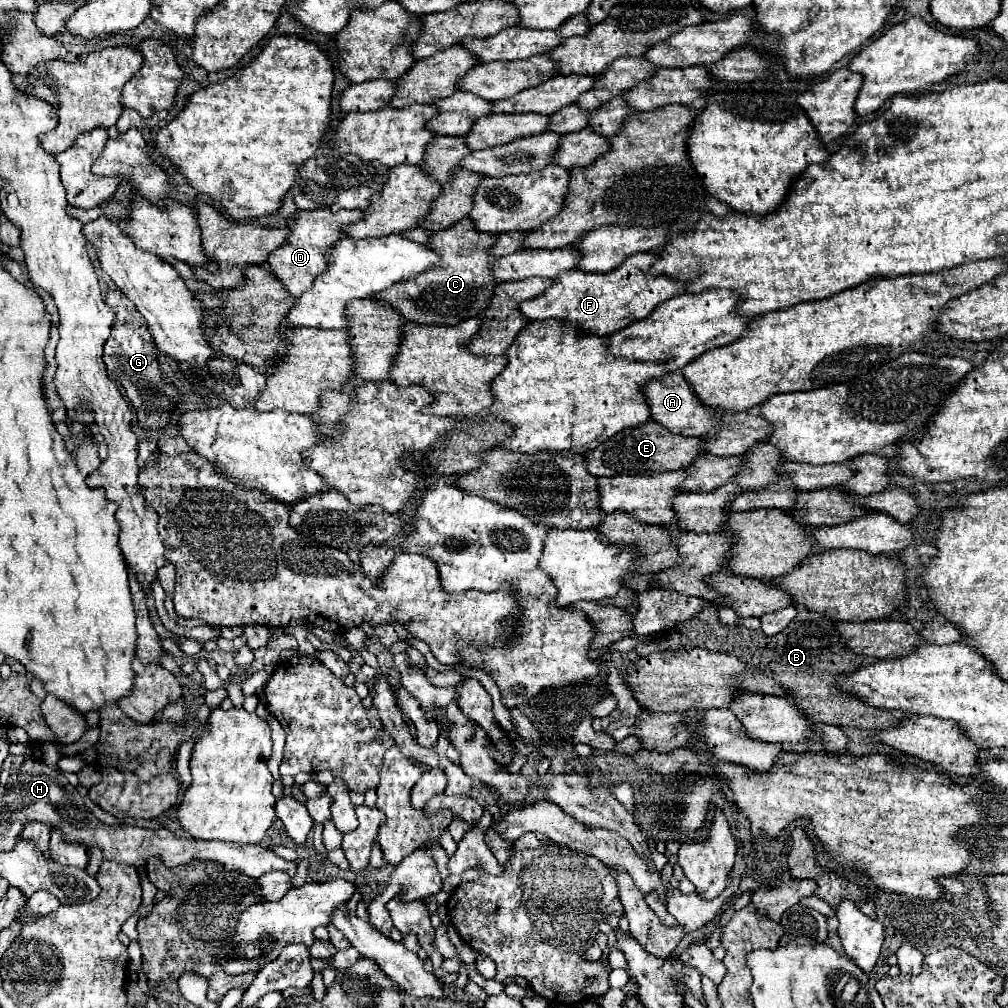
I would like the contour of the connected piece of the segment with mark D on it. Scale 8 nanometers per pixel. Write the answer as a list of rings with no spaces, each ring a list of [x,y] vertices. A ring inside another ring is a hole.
[[[300,210],[296,214],[296,220],[290,224],[292,234],[288,236],[288,240],[268,256],[272,274],[276,274],[290,290],[290,294],[298,298],[304,290],[308,290],[308,286],[312,286],[316,276],[326,270],[326,252],[332,248],[332,244],[346,236],[346,226],[360,222],[364,214],[364,210],[338,210],[336,214],[330,210]]]

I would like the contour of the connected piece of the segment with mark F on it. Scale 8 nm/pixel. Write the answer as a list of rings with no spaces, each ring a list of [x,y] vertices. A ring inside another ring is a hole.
[[[636,252],[622,266],[618,266],[612,272],[600,274],[600,272],[584,272],[584,270],[568,270],[564,276],[554,280],[554,286],[550,286],[544,294],[538,298],[526,300],[520,310],[526,318],[532,320],[546,320],[546,318],[564,318],[570,322],[576,322],[580,330],[590,330],[592,334],[604,336],[612,334],[616,330],[626,328],[630,322],[642,320],[658,304],[664,304],[668,298],[674,298],[684,292],[686,282],[672,276],[666,278],[650,274],[652,264],[656,262],[656,252]]]

